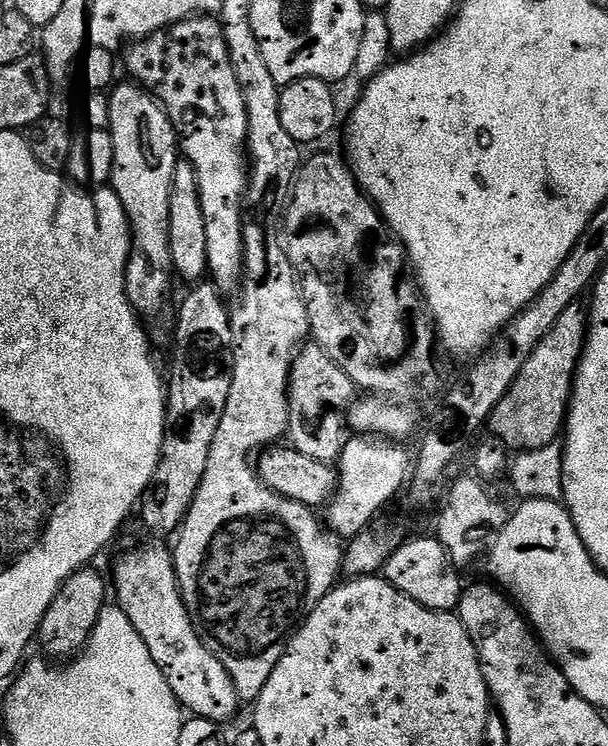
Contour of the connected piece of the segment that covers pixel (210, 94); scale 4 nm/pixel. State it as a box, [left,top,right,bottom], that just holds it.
[122,14,250,294]

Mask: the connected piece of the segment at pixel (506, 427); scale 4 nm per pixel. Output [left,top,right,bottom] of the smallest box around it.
[486,303,590,450]

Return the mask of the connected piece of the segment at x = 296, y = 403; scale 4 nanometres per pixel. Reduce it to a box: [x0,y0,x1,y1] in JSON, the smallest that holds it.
[288,342,358,464]

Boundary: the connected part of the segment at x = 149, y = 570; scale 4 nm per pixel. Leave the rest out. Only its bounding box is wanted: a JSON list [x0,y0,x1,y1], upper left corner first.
[115,544,242,726]

